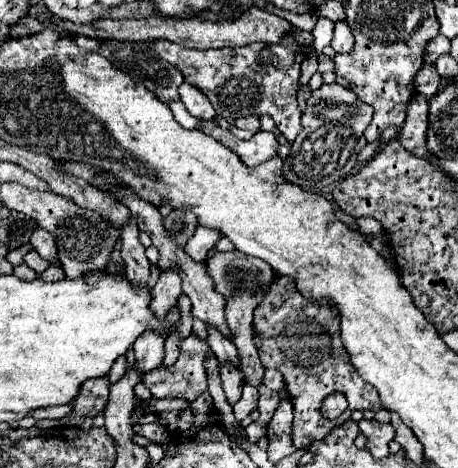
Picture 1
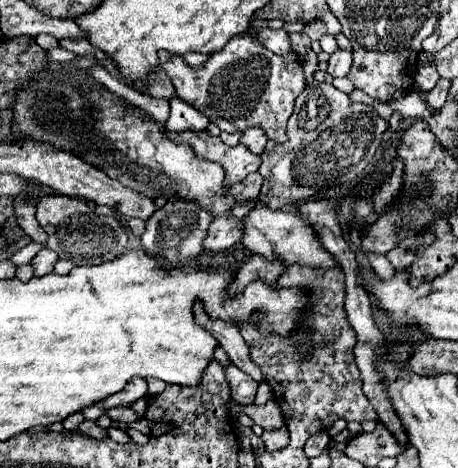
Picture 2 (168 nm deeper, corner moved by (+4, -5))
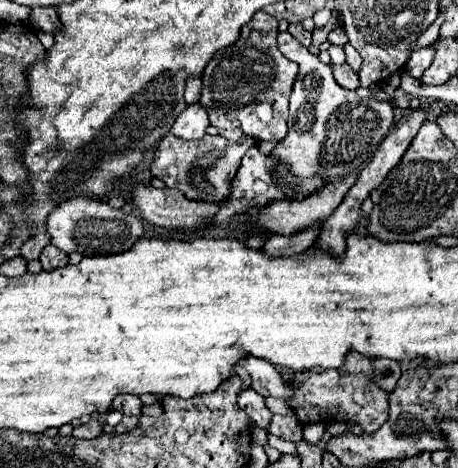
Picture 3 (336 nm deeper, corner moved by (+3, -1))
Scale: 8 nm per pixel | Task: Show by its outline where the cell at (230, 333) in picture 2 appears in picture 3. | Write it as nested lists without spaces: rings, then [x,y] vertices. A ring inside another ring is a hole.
[[[245,355],[245,359],[239,361],[239,365],[243,365],[251,379],[253,379],[253,389],[267,397],[267,395],[273,395],[273,397],[283,397],[287,399],[289,395],[293,395],[289,391],[289,385],[285,385],[285,381],[281,379],[281,375],[277,373],[277,369],[265,361],[265,359],[259,359],[259,357],[253,357],[253,355]]]

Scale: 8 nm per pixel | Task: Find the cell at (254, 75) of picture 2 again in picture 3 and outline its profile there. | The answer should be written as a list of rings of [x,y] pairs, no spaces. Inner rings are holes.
[[[257,11],[253,21],[241,29],[241,37],[231,45],[213,55],[203,71],[203,89],[199,103],[207,109],[211,125],[217,129],[241,129],[245,135],[257,137],[259,141],[281,141],[287,135],[287,111],[289,95],[297,77],[297,63],[285,59],[277,49],[277,19],[265,11]]]

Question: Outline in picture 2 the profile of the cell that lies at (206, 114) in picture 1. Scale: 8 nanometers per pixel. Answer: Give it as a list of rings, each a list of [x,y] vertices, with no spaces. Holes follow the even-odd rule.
[[[180,97],[170,101],[170,117],[166,121],[168,131],[206,131],[208,117],[202,115],[198,109],[192,109]]]

